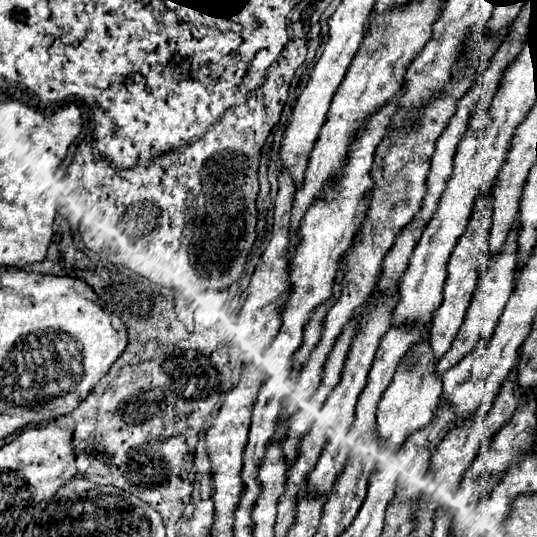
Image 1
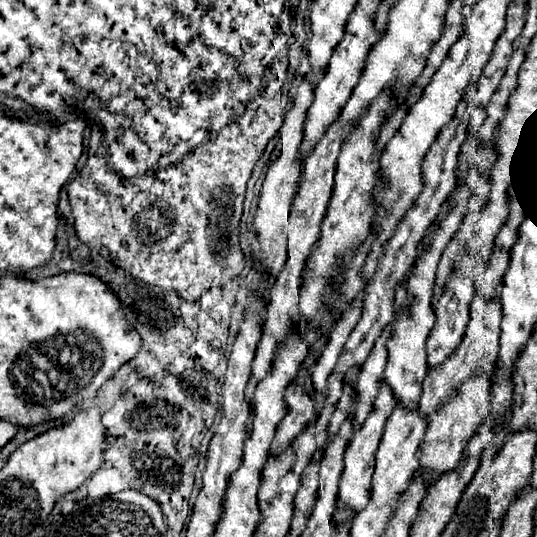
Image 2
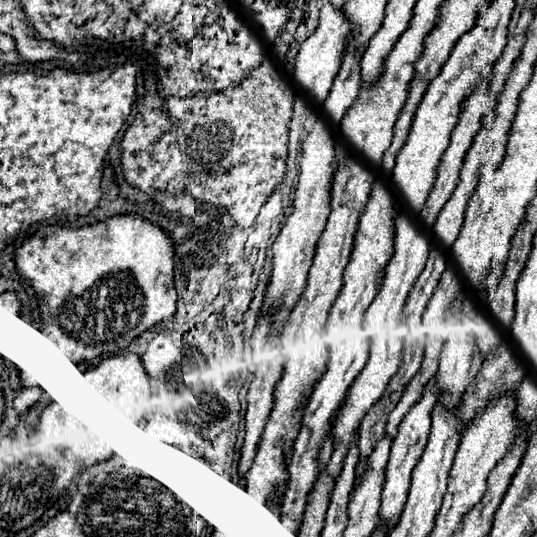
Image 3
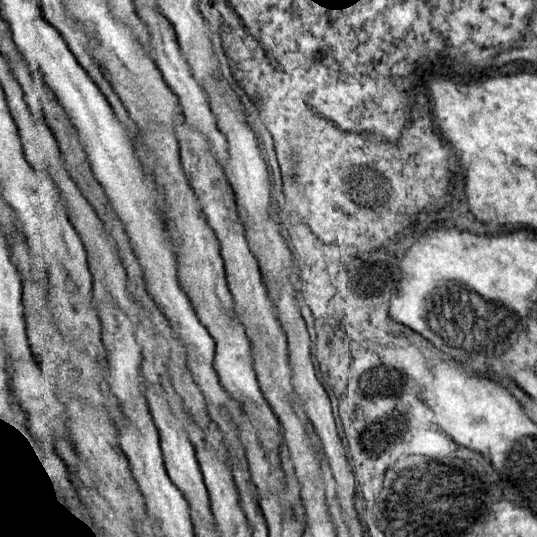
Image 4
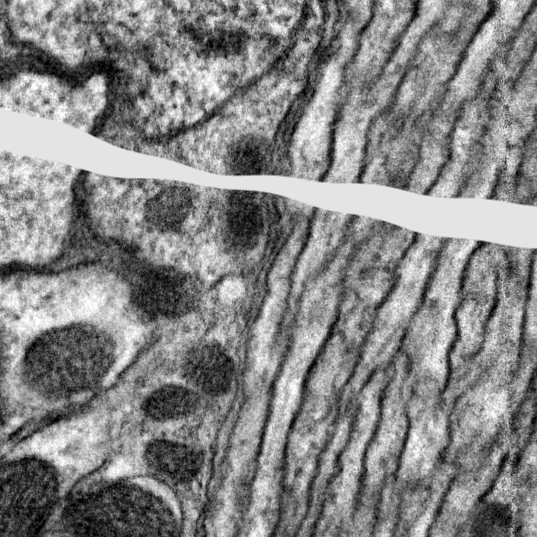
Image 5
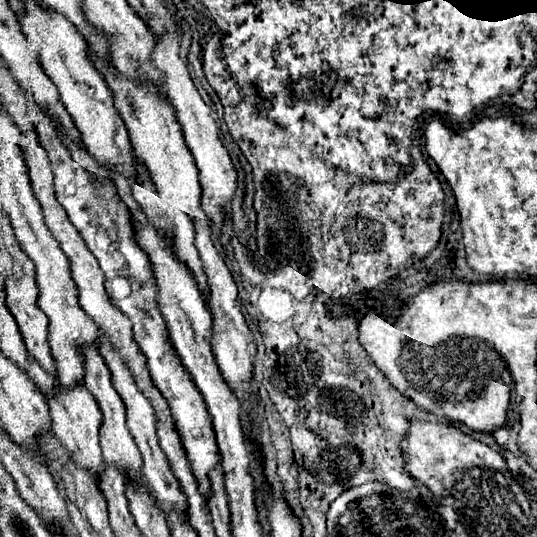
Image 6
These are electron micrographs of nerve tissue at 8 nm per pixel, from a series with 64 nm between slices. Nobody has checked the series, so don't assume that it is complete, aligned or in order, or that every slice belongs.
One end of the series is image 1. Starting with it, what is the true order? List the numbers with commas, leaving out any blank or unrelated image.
1, 6, 5, 2, 4, 3

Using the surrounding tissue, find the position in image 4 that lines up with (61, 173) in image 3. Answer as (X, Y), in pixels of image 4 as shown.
(500, 175)

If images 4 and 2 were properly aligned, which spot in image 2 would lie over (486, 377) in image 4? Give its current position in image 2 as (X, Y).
(52, 418)

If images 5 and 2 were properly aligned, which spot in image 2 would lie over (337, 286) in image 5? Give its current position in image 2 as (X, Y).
(313, 283)

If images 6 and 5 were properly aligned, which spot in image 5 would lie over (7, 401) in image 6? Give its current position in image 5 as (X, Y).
(497, 394)

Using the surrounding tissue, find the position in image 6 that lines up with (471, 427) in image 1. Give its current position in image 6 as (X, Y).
(9, 430)

